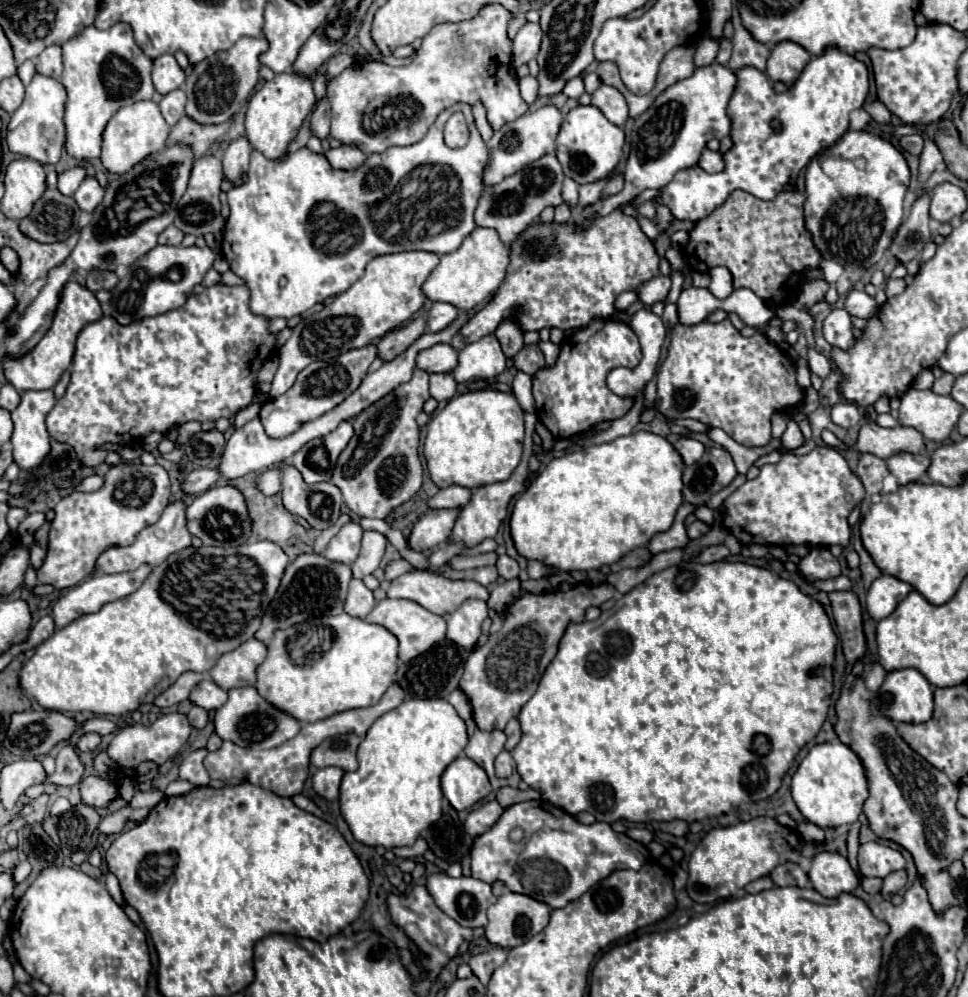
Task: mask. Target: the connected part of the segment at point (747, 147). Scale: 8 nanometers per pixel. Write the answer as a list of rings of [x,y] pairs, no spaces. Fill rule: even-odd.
[[[828,47],[822,55],[812,57],[800,79],[784,93],[774,93],[768,75],[754,67],[742,67],[736,75],[738,85],[728,103],[734,147],[724,153],[726,169],[722,173],[706,173],[696,165],[678,171],[670,185],[662,189],[660,197],[676,219],[700,221],[702,217],[708,217],[734,189],[742,189],[758,199],[770,201],[782,189],[794,187],[798,171],[804,169],[814,155],[834,145],[848,131],[850,113],[864,105],[870,87],[868,67],[838,47]],[[750,113],[756,115],[752,131],[738,133]],[[776,117],[782,123],[780,133],[770,127],[770,121]]]

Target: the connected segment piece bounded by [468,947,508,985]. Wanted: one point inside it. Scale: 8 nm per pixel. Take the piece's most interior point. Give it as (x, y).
(483, 964)

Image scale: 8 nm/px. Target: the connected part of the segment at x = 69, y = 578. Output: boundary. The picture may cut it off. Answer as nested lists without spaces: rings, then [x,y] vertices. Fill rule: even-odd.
[[[122,461],[118,465],[108,467],[104,473],[104,485],[98,491],[92,493],[82,493],[74,491],[72,495],[64,497],[56,507],[54,513],[56,517],[52,519],[50,525],[50,543],[48,543],[48,555],[44,565],[38,569],[38,581],[44,585],[52,585],[56,589],[68,589],[78,585],[82,579],[92,575],[98,557],[108,549],[108,547],[126,547],[132,545],[136,535],[158,521],[162,511],[166,509],[170,499],[170,479],[168,473],[162,465],[152,465],[146,467],[142,463],[128,463]]]

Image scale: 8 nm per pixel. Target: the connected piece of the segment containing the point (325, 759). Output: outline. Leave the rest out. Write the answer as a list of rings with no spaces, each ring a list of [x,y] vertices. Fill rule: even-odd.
[[[352,733],[326,739],[326,741],[322,741],[322,745],[318,745],[312,751],[312,765],[318,769],[340,767],[344,771],[356,771],[358,769],[356,749],[358,749],[360,741],[362,739]]]

